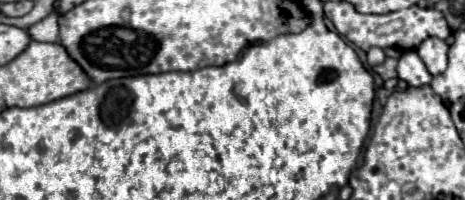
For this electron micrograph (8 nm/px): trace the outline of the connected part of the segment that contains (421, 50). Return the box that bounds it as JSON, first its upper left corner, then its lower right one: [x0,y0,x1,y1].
[418,38,448,76]

